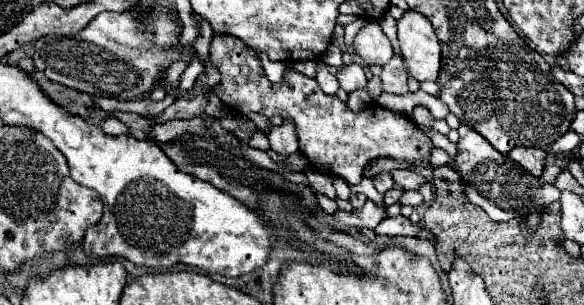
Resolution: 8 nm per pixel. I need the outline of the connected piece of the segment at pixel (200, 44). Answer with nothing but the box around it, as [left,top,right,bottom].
[193,19,213,61]

